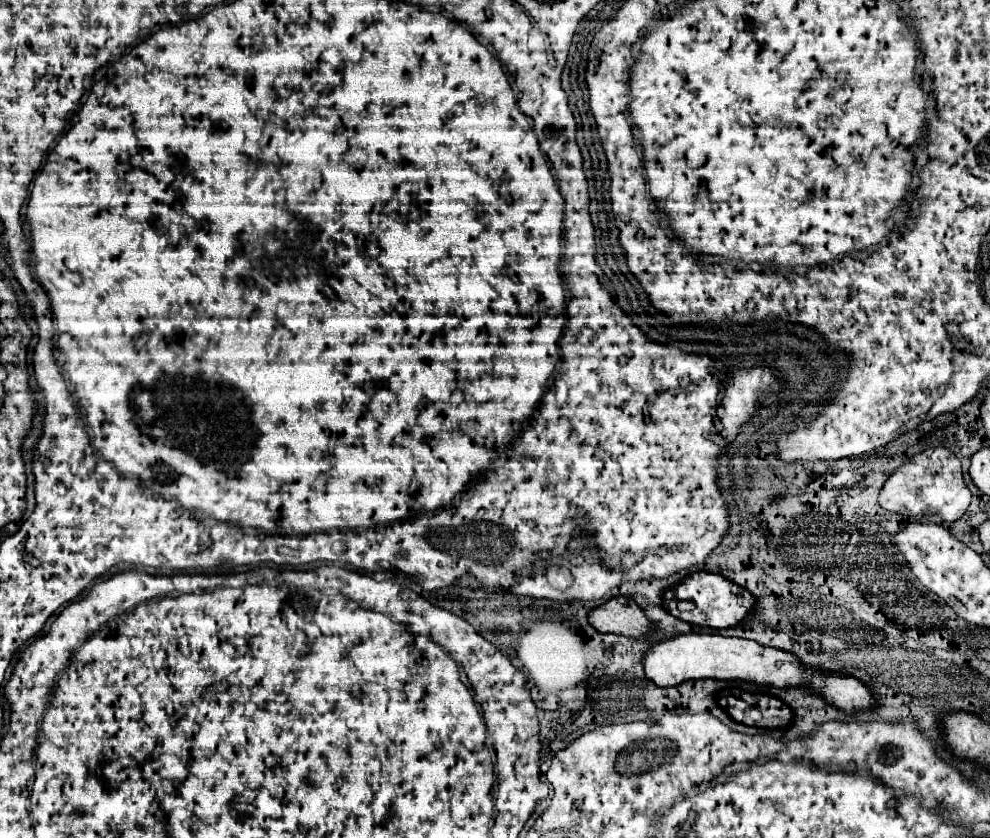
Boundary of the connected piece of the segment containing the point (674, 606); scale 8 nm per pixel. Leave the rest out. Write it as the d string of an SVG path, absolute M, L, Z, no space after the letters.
M695 572L685 578L677 588L665 592L665 610L669 614L695 624L695 626L709 626L709 628L729 628L739 626L755 612L755 598L743 586L723 578L721 574L711 572Z

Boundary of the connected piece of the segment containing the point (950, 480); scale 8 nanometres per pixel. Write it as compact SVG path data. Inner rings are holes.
M929 448L913 456L907 464L897 468L883 484L879 502L885 510L897 512L903 518L913 518L917 514L937 514L943 522L959 520L971 502L971 492L963 482L961 462L947 448Z

